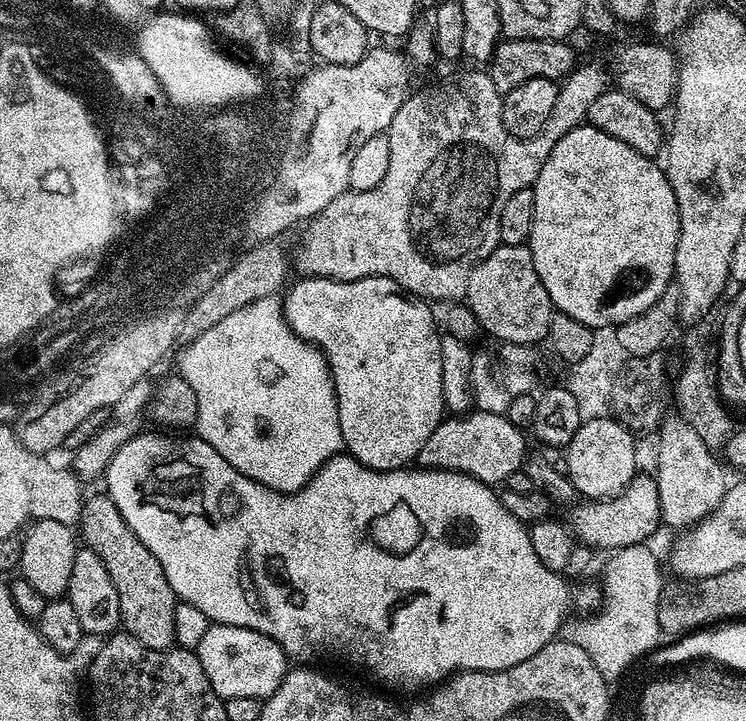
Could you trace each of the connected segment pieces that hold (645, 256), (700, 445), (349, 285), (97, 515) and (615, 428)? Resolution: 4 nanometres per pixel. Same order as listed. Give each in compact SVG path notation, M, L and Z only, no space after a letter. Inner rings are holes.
M587 122L570 130L570 134L563 136L558 146L550 150L550 158L546 158L536 183L531 187L534 194L534 226L530 226L527 246L534 258L534 270L538 270L538 278L542 278L542 286L546 286L546 294L550 294L555 311L566 314L591 329L615 326L630 318L638 318L642 310L650 310L650 306L654 306L654 302L662 298L668 285L673 283L676 274L680 215L668 175L664 173L659 163L655 164L656 162L653 157L638 154L638 150L626 146L626 142L618 142L618 138L610 138L610 134L602 134L602 130Z
M669 415L658 429L657 462L654 479L660 499L660 519L672 530L687 530L702 518L709 516L728 493L730 479L724 470L725 465L716 461L717 453L695 433L687 421L679 415Z
M321 276L297 279L297 284L292 289L287 289L288 297L283 297L284 319L292 327L296 336L305 336L317 348L323 351L328 359L328 369L332 371L332 381L338 402L338 422L342 426L342 438L347 455L353 456L362 466L379 472L393 472L399 468L409 467L419 457L422 446L426 446L426 438L434 434L440 421L445 419L446 409L442 398L442 346L440 345L441 333L438 330L438 320L432 317L432 312L423 299L417 298L399 288L395 282L385 276L371 276L361 280L331 280Z
M107 494L100 496L89 495L84 501L84 509L80 515L78 536L83 547L94 550L102 562L106 562L106 570L110 570L110 578L114 582L114 590L118 590L118 606L120 607L120 622L123 631L128 635L138 638L142 646L154 650L167 650L175 645L174 638L174 610L177 598L170 582L166 582L166 574L138 542L138 534L126 526L126 518L118 514L118 506Z
M608 416L581 423L578 434L568 443L563 453L566 475L581 497L589 500L609 500L620 496L635 476L635 444L637 437L619 420Z

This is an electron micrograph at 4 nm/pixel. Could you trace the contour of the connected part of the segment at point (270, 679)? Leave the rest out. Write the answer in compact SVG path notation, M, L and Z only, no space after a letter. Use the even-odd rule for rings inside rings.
M209 623L206 635L194 651L202 662L202 670L206 670L206 678L210 678L210 686L214 686L223 701L254 698L263 702L282 686L282 678L290 671L288 656L274 638L242 626Z

